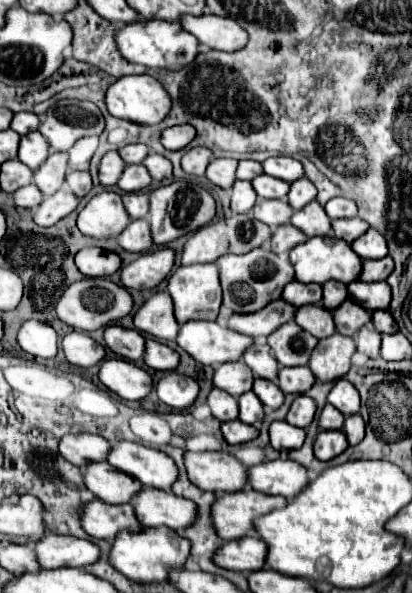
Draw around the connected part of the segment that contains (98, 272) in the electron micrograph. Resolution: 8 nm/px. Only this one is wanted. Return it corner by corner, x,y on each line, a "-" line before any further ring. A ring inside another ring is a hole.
82,248
74,258
84,276
110,276
120,268
120,256
102,248

